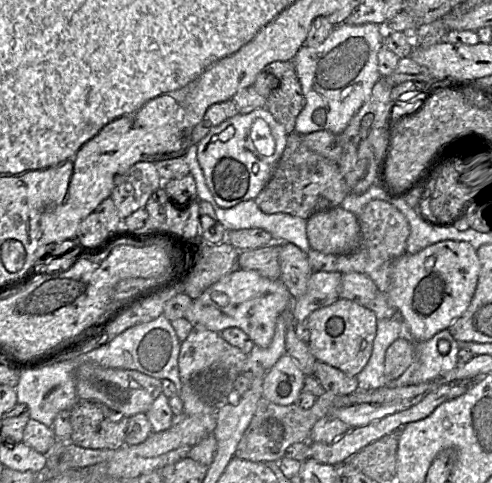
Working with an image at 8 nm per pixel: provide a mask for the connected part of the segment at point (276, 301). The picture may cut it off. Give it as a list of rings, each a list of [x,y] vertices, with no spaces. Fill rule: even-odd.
[[[236,268],[193,300],[185,318],[193,325],[199,323],[219,333],[226,328],[239,328],[256,346],[267,348],[273,340],[279,316],[291,307],[292,300],[281,279],[268,278],[253,269]]]

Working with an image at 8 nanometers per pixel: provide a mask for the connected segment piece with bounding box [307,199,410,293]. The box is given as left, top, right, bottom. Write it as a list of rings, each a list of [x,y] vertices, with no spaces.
[[[380,199],[368,202],[357,215],[361,244],[349,254],[322,253],[314,249],[307,252],[312,272],[359,272],[370,277],[380,292],[387,293],[390,286],[390,267],[406,252],[410,227],[405,215],[393,204]]]

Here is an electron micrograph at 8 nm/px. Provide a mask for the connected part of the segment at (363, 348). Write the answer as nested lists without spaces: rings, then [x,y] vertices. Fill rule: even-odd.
[[[339,298],[331,305],[315,310],[307,318],[310,331],[308,347],[317,361],[355,377],[366,366],[372,354],[377,320],[376,314],[366,306]]]

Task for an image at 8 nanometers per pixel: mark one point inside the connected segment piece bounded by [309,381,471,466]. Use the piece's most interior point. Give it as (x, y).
(336, 453)

